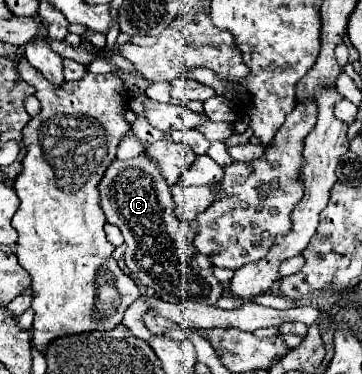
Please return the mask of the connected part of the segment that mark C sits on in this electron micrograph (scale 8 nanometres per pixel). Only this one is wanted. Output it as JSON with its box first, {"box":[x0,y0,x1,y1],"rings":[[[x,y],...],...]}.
{"box":[97,152,223,304],"rings":[[[145,152],[131,160],[115,158],[97,188],[107,222],[119,226],[125,238],[125,264],[139,284],[147,286],[165,302],[217,304],[223,294],[223,284],[213,276],[209,258],[199,254],[193,246],[197,232],[173,214],[173,196],[157,162]]]}

